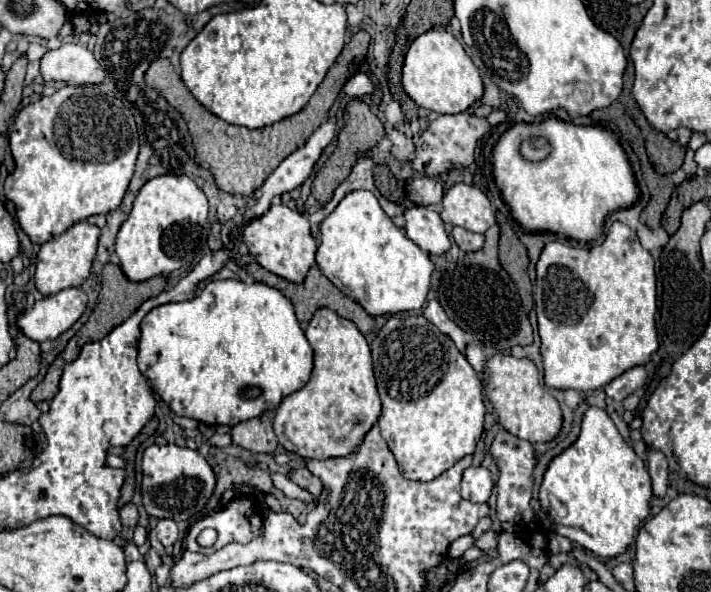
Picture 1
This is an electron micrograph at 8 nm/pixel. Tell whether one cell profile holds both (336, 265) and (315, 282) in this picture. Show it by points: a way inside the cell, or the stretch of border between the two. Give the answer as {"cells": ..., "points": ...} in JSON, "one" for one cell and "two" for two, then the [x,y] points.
{"cells":"two","points":[[316,263],[321,272],[343,294],[355,300],[357,304],[360,304],[374,317]]}

